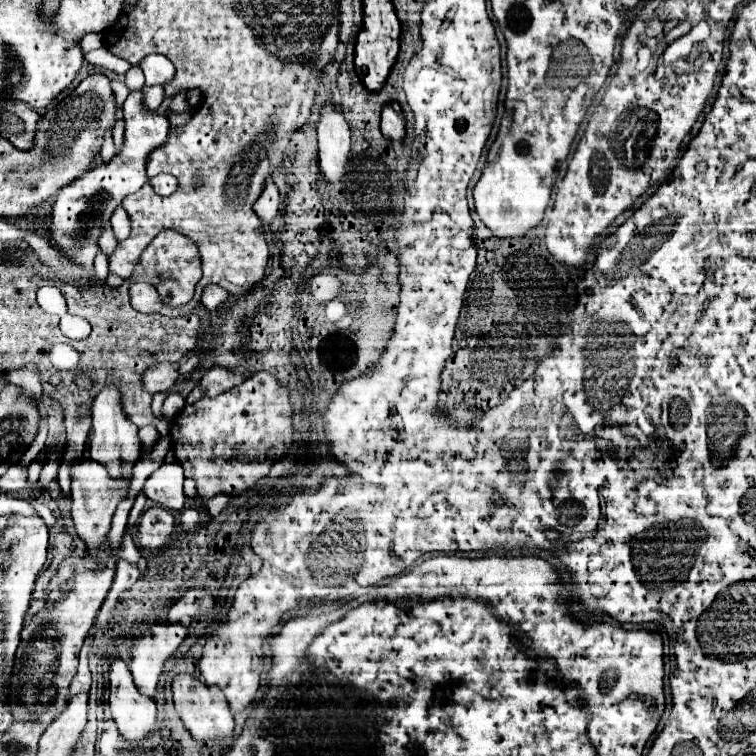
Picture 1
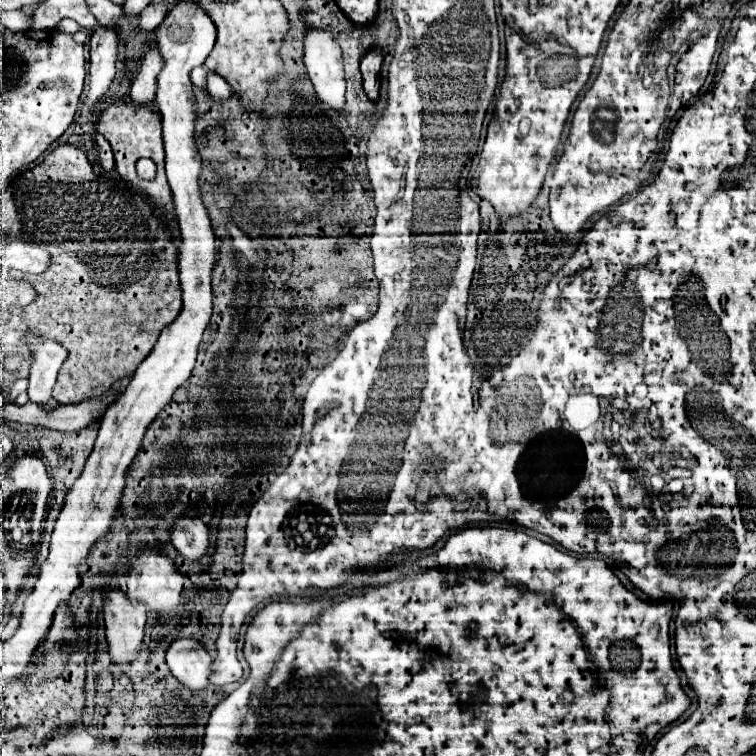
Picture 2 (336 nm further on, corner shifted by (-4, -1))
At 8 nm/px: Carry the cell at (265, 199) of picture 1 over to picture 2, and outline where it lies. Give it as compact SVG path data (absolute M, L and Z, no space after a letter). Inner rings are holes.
M207 71L207 91L209 91L209 93L213 95L213 99L219 101L219 103L223 103L225 99L229 99L229 95L231 95L229 83L227 83L221 75L217 75L217 73L213 73L213 71Z

